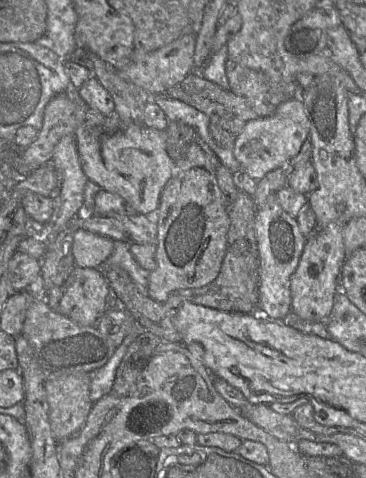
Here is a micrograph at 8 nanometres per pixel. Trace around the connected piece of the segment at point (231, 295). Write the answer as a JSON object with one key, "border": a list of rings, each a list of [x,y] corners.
{"border":[[[228,248],[220,273],[212,283],[202,288],[179,289],[173,294],[180,295],[193,304],[220,311],[252,314],[258,309],[259,282],[257,277],[246,272],[245,261],[238,251]]]}

